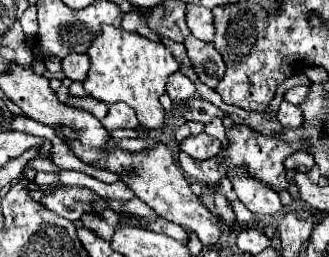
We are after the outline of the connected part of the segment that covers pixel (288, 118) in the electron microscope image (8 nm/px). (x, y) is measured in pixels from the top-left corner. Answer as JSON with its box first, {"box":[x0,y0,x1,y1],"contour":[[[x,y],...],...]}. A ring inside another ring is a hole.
{"box":[278,101,302,127],"contour":[[[282,101],[280,109],[278,109],[278,121],[284,125],[284,127],[298,127],[302,123],[302,115],[300,115],[300,109],[288,101]]]}

